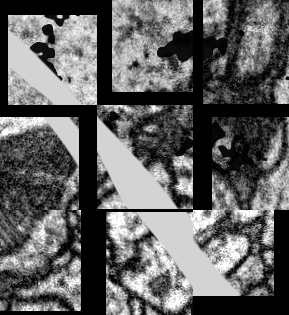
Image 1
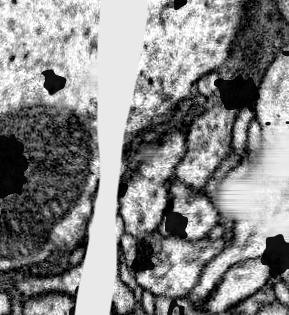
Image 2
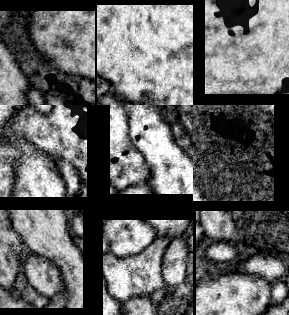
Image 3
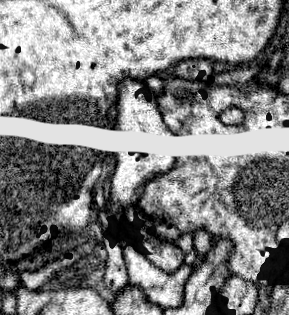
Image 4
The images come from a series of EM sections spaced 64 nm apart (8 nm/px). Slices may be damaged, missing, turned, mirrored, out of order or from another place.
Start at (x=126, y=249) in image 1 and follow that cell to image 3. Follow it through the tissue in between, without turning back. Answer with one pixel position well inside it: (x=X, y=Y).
(x=176, y=177)

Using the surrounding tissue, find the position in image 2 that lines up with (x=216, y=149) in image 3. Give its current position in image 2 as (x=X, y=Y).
(x=36, y=158)

